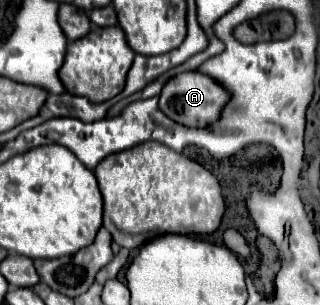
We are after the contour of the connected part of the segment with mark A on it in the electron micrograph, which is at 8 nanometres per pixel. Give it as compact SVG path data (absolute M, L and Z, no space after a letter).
M182 72L174 78L170 78L160 94L160 110L174 122L188 126L188 128L206 128L220 120L222 110L226 108L230 100L228 90L224 90L222 84L218 84L214 78L202 74L202 72Z

